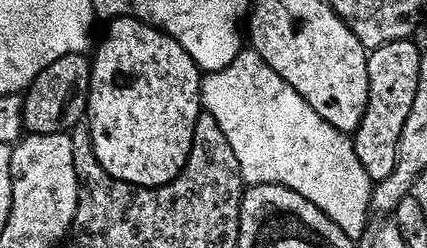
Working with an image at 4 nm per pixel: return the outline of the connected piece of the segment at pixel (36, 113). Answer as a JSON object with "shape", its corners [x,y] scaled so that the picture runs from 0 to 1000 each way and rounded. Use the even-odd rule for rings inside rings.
{"shape":[[[169,210],[148,234],[129,234],[119,266],[91,282],[91,298],[70,331],[54,371],[54,508],[68,540],[129,540],[162,532],[178,500],[192,496],[201,464],[199,431],[208,391],[208,335],[213,331],[213,242],[201,214]]]}

